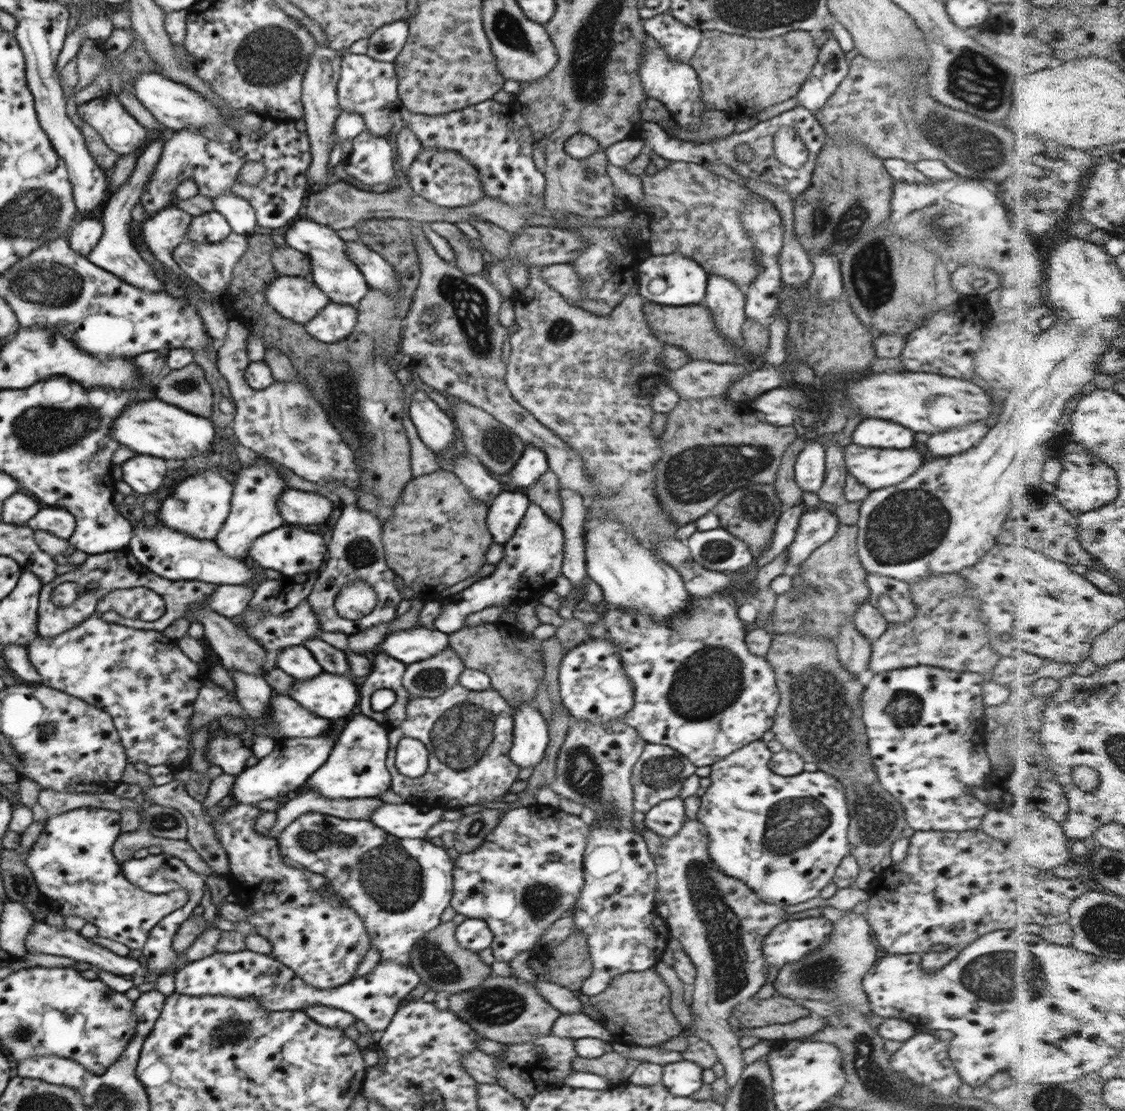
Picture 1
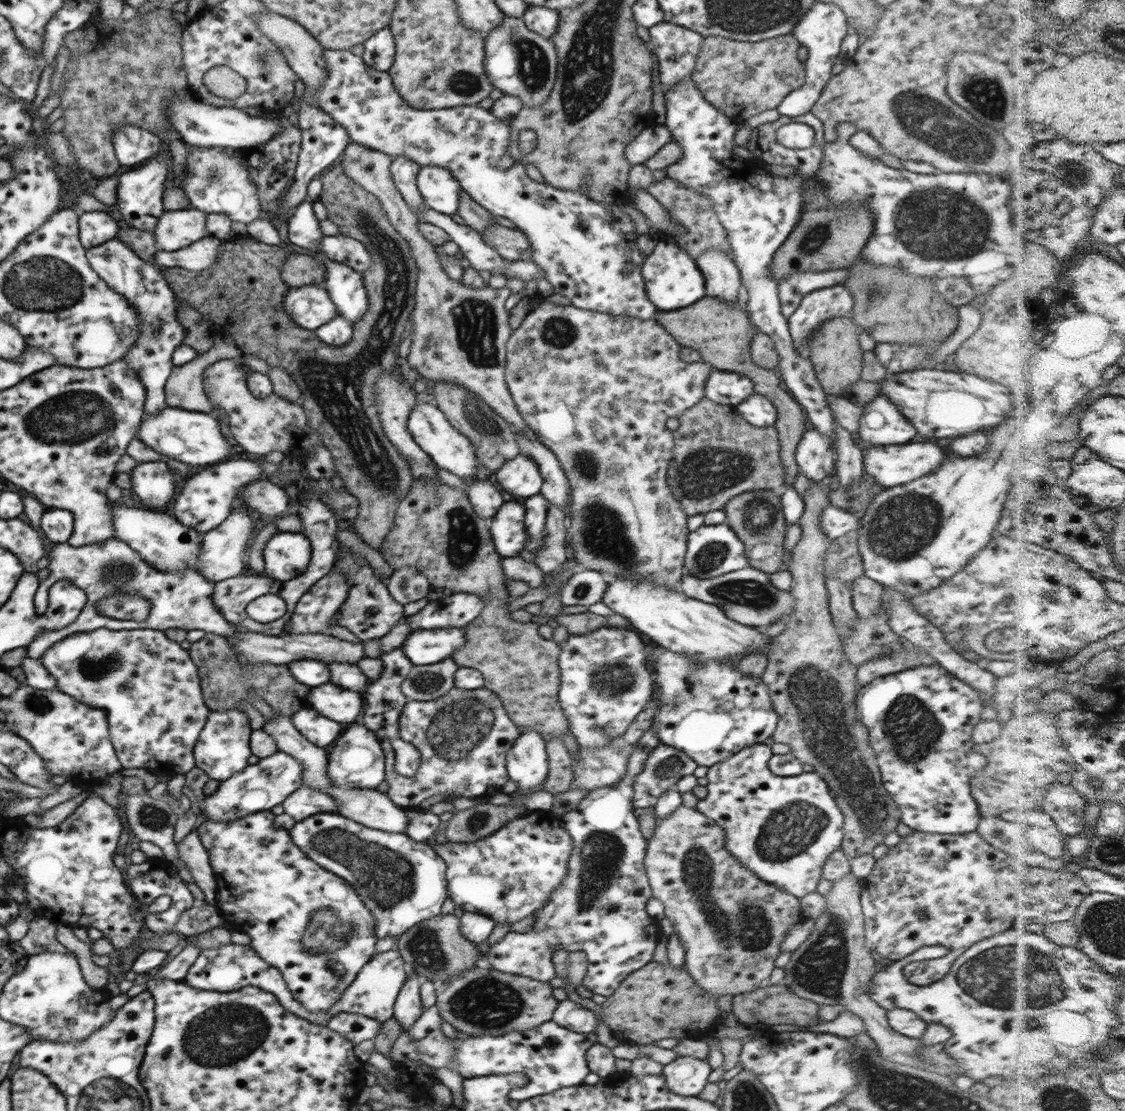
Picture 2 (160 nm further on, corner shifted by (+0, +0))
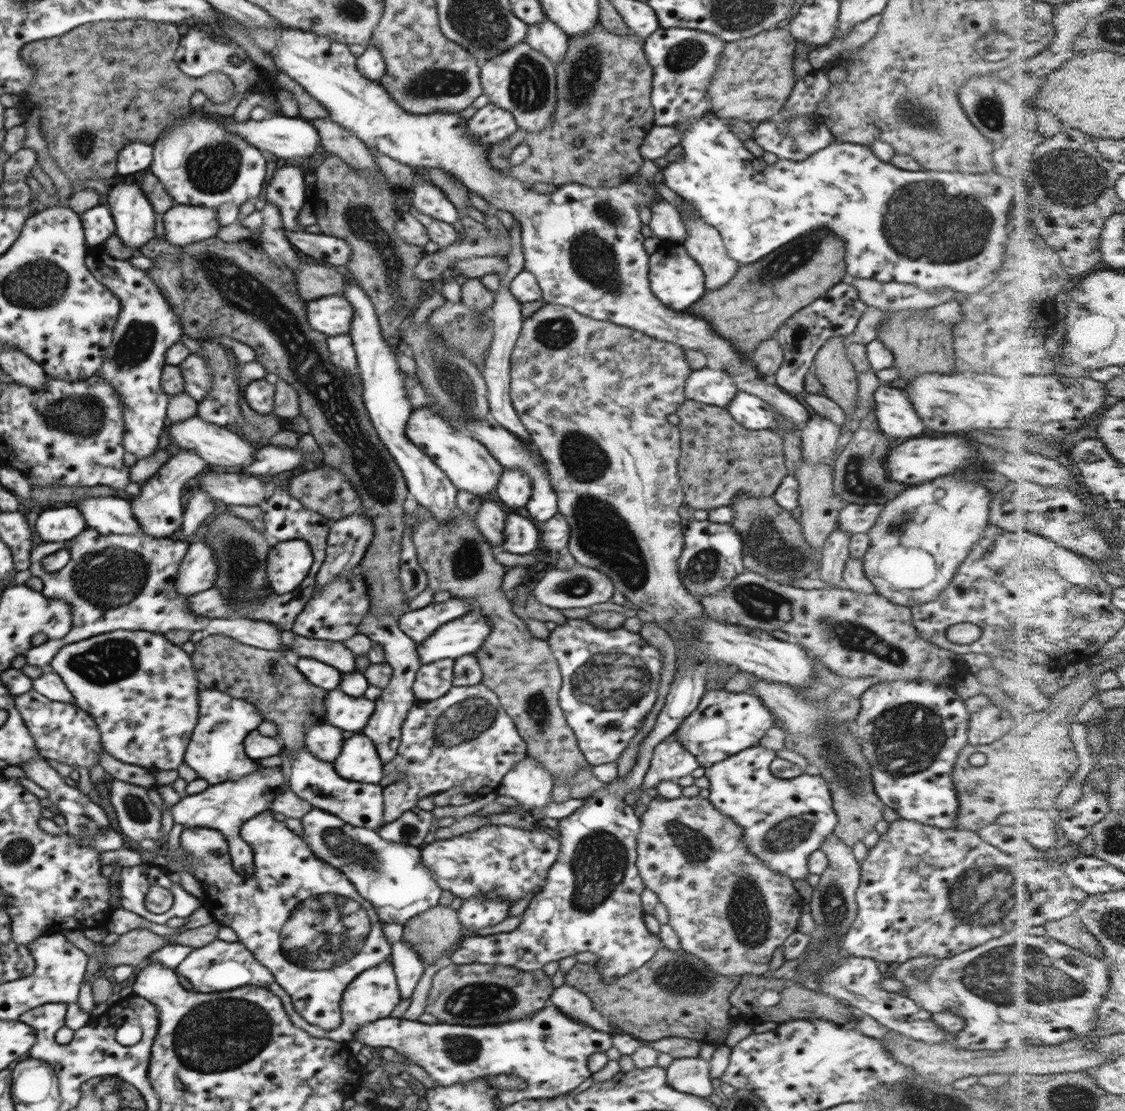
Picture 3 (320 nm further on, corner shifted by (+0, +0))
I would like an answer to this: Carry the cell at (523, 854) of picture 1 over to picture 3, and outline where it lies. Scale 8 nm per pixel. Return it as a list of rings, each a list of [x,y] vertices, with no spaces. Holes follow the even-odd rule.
[[[484,825],[476,830],[464,833],[461,835],[454,835],[452,838],[443,838],[442,840],[435,840],[434,842],[421,848],[421,861],[426,865],[428,870],[431,870],[434,874],[436,882],[440,885],[440,888],[449,890],[454,896],[462,898],[464,901],[472,897],[480,895],[486,895],[487,897],[502,897],[507,903],[514,904],[521,898],[524,898],[533,888],[540,888],[545,881],[548,869],[556,862],[558,853],[560,850],[559,838],[550,836],[545,830],[539,827],[535,827],[532,830],[527,828],[516,828],[515,826],[504,826],[500,825]]]

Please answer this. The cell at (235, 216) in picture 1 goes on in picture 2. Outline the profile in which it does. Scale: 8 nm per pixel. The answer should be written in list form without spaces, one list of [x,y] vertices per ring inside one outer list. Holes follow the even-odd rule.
[[[188,144],[186,147],[189,154],[182,190],[190,199],[190,205],[207,214],[226,214],[232,222],[248,225],[256,221],[260,216],[260,200],[258,200],[258,190],[246,166],[246,158],[240,154],[226,154],[226,151],[221,151],[217,147]]]

